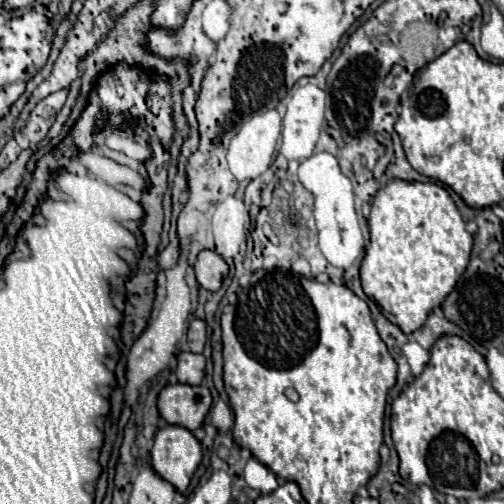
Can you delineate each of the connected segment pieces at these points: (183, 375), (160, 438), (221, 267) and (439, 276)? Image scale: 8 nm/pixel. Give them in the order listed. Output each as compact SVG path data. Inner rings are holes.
M181 352L177 356L177 380L181 384L197 386L205 374L205 356L193 352Z
M167 426L155 436L151 466L163 480L169 480L179 492L185 492L201 456L201 444L187 428Z
M203 250L199 256L197 256L197 262L195 262L195 276L197 276L197 282L209 290L209 292L217 292L221 288L221 282L223 278L227 276L229 272L229 266L225 264L225 260L221 256L217 256L215 252L211 250Z
M391 180L375 194L371 202L369 216L371 240L361 262L361 284L363 292L373 298L383 316L397 324L405 334L415 332L425 322L427 314L443 302L443 298L453 290L455 282L469 264L469 254L473 246L473 236L467 232L465 222L449 196L449 192L435 182L407 182Z

